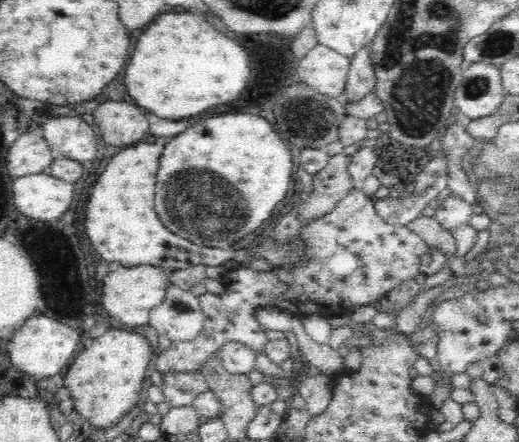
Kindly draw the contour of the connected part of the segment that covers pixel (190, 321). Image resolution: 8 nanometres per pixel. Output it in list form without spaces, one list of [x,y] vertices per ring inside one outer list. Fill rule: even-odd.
[[[173,283],[166,288],[163,302],[152,308],[149,314],[148,324],[155,328],[159,337],[164,336],[170,341],[193,340],[204,327],[204,314],[198,297],[190,289],[181,289]]]

